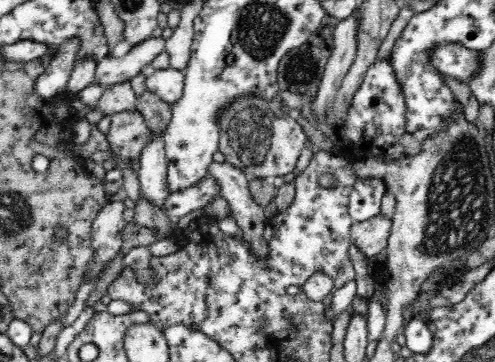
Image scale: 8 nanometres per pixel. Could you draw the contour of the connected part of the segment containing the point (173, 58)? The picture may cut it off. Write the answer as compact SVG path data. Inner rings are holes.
M186 5L180 13L178 27L173 31L172 36L165 40L165 50L169 55L171 67L182 71L187 67L190 58L194 36L193 20L196 18L198 10Z

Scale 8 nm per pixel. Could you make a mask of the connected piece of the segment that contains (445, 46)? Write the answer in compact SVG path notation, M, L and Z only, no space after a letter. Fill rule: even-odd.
M442 42L428 50L428 61L439 72L466 82L478 68L478 51L466 48L459 42Z

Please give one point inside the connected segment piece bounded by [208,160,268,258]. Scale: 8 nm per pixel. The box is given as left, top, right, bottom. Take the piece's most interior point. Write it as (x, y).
(233, 183)

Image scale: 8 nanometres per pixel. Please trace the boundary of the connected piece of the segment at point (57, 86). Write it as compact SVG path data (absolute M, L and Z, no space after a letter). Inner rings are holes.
M70 39L59 48L59 55L47 66L47 69L36 76L34 91L40 99L64 94L68 78L74 68L78 50L78 39Z

